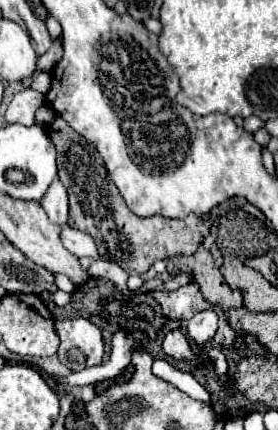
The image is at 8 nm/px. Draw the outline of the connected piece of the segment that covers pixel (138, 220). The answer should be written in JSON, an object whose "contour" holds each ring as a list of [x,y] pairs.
{"contour":[[[59,116],[47,128],[47,132],[49,132],[51,142],[57,146],[59,180],[65,184],[67,194],[69,194],[69,204],[71,204],[69,226],[75,230],[89,232],[95,238],[101,256],[107,256],[121,268],[129,268],[131,272],[143,274],[149,270],[149,266],[155,260],[163,260],[169,256],[179,256],[179,254],[193,254],[197,250],[197,246],[209,232],[211,222],[189,228],[185,220],[179,220],[179,218],[165,218],[161,214],[149,216],[149,218],[135,216],[127,208],[123,196],[119,194],[117,186],[107,174],[103,158],[99,156],[93,144],[89,144],[83,136],[79,136]]]}

